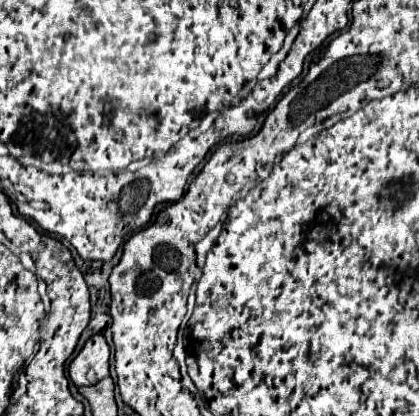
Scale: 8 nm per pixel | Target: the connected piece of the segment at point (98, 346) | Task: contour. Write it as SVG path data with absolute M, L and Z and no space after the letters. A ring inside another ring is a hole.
M92 335L82 351L76 355L76 359L70 363L68 373L76 387L82 385L94 385L108 377L108 359L110 349L104 339L104 335Z

